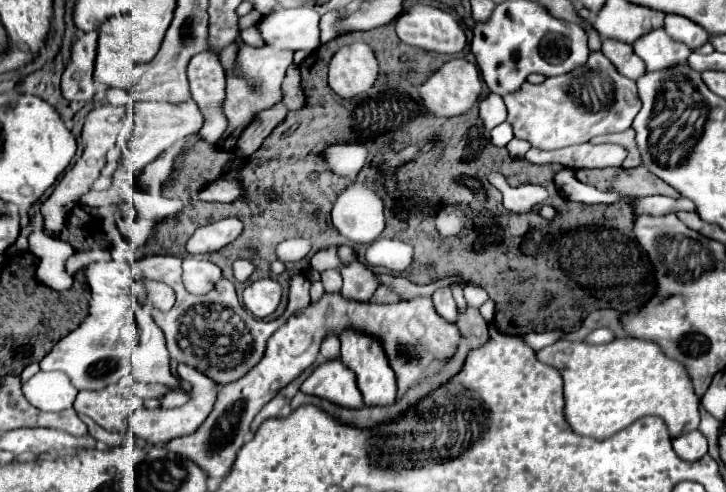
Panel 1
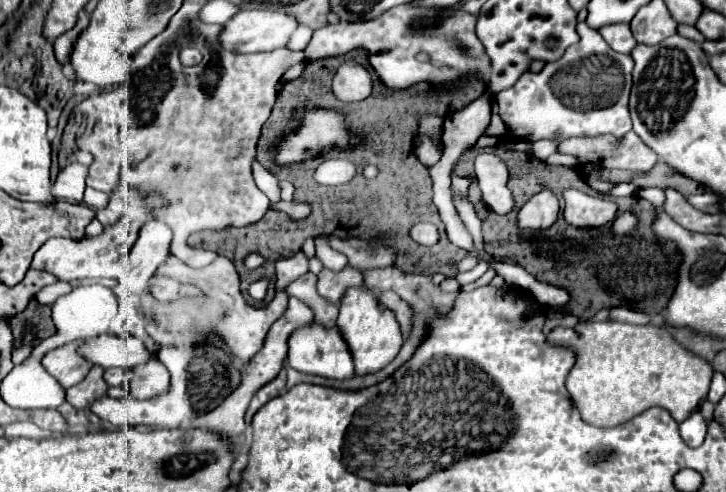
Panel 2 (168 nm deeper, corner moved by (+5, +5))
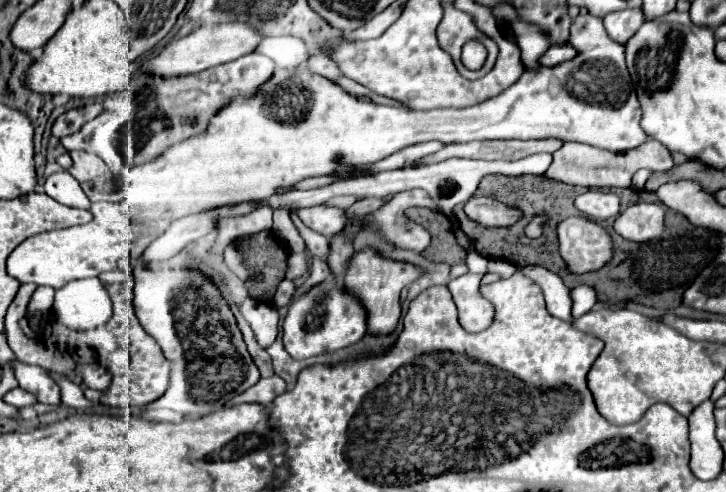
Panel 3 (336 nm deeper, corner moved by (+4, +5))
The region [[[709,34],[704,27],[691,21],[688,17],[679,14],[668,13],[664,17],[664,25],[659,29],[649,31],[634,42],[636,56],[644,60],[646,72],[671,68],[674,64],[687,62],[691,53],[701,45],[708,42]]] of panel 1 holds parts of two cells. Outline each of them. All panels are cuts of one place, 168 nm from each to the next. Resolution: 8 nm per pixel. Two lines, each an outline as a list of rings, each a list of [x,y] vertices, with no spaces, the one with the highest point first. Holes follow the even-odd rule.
[[[674,13],[665,14],[663,26],[668,36],[685,43],[692,51],[708,42],[708,31],[688,17]]]
[[[665,27],[649,31],[634,42],[636,56],[644,60],[646,72],[671,68],[674,64],[687,62],[692,50],[685,43],[668,36]]]

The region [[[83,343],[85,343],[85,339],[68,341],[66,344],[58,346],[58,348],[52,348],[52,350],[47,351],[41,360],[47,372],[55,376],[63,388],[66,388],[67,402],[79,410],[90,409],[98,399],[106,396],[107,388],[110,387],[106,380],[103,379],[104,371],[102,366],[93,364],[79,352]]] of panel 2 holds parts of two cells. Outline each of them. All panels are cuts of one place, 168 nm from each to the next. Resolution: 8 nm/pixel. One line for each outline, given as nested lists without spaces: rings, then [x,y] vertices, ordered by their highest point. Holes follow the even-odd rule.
[[[85,339],[68,341],[47,351],[42,357],[44,368],[59,380],[63,388],[68,389],[86,380],[88,372],[96,366],[79,352],[83,343]]]
[[[94,366],[86,380],[74,384],[73,387],[66,389],[66,400],[69,404],[72,404],[74,408],[79,410],[90,409],[98,401],[107,394],[107,388],[110,386],[103,379],[102,366]]]

